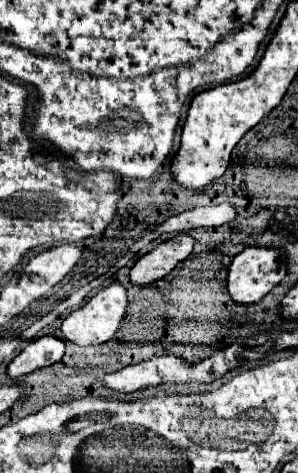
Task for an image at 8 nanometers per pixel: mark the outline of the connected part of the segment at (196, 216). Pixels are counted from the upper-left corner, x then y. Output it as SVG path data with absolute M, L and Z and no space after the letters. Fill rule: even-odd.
M223 203L223 205L213 205L213 207L197 207L187 213L189 217L189 229L199 229L199 227L219 227L223 223L229 223L235 219L237 211L233 205ZM193 221L193 225L191 225Z

